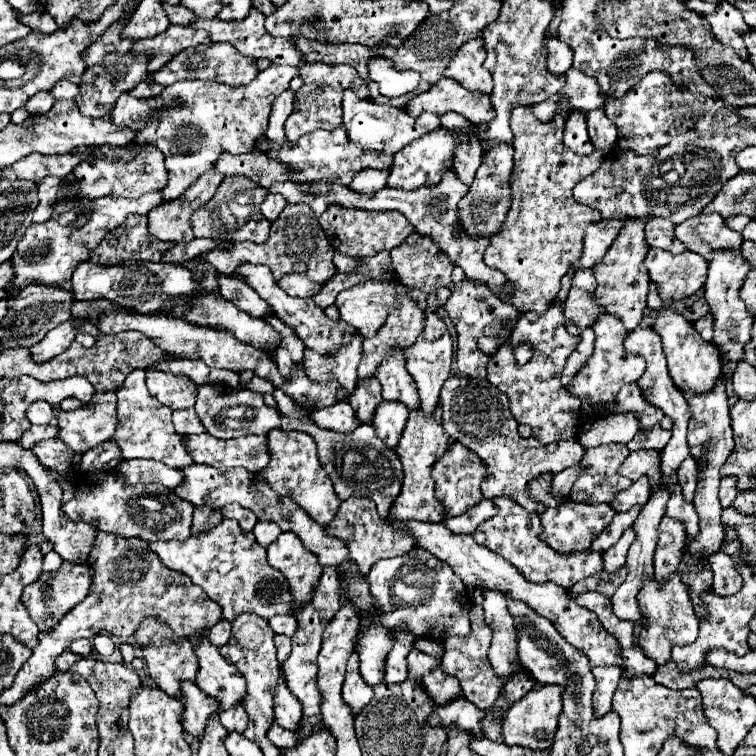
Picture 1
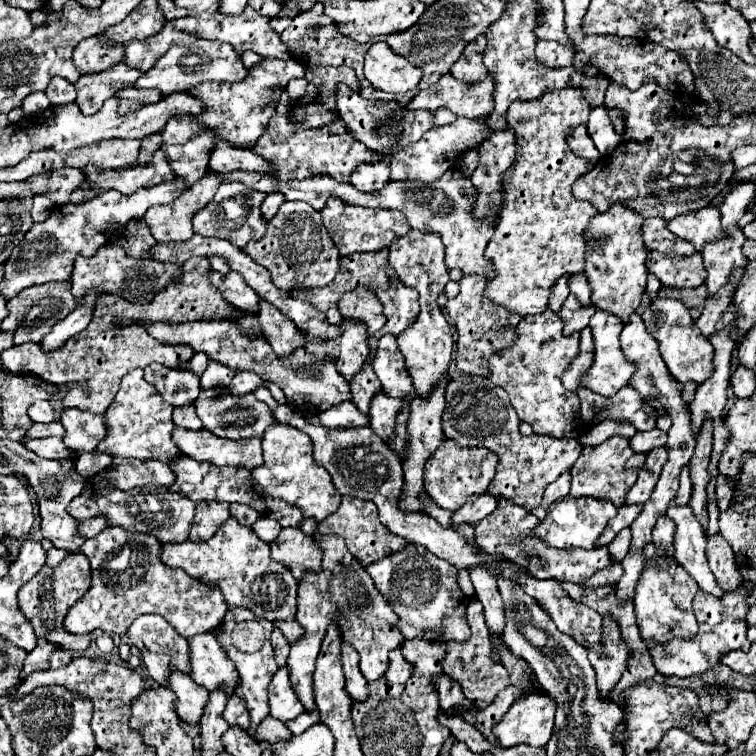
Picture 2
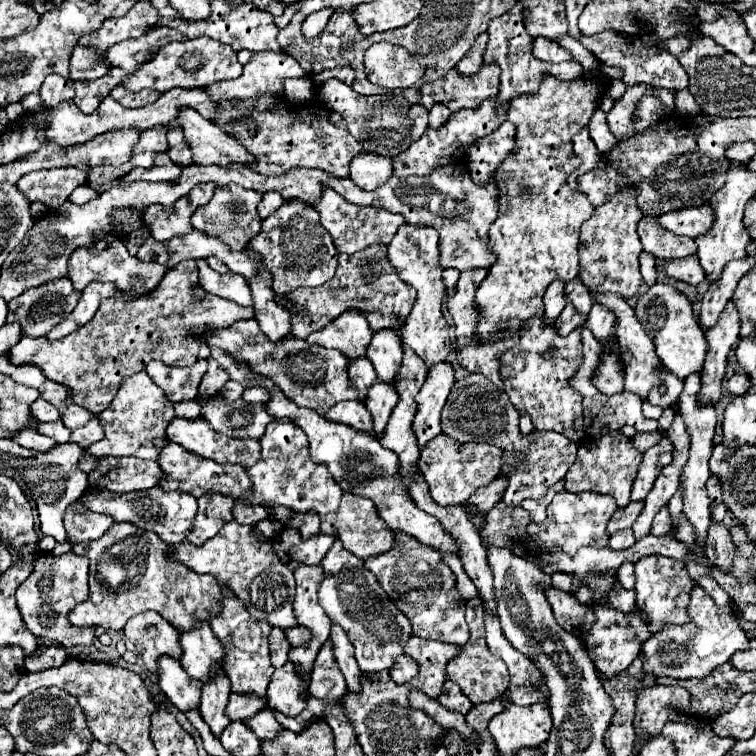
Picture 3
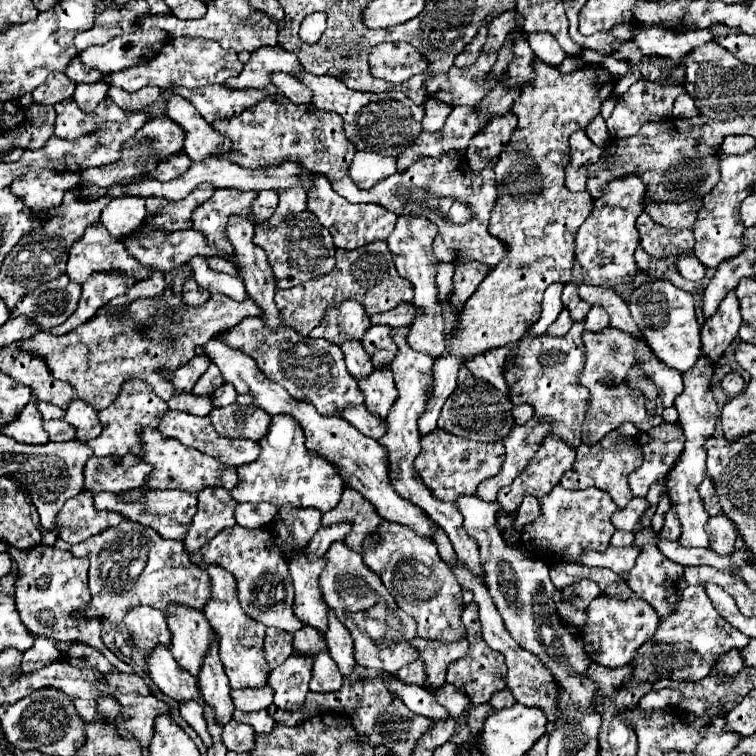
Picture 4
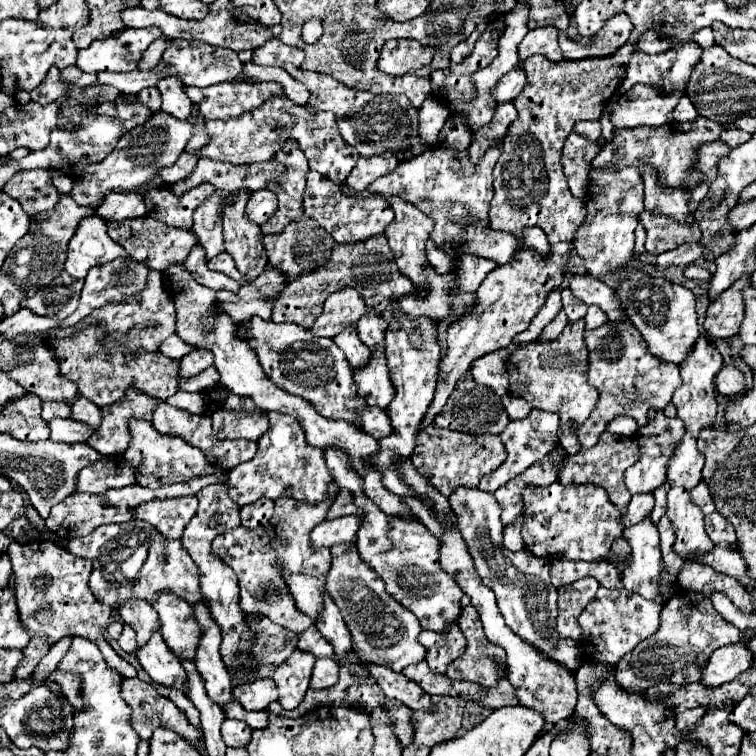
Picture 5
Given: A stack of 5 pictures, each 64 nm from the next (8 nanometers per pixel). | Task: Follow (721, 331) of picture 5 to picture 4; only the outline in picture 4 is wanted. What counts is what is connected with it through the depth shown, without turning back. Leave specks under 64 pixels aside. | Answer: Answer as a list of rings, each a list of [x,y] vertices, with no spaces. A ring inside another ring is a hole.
[[[732,290],[724,296],[718,310],[702,324],[702,352],[708,354],[718,364],[722,352],[738,336],[740,324],[742,324],[740,302],[736,290]]]

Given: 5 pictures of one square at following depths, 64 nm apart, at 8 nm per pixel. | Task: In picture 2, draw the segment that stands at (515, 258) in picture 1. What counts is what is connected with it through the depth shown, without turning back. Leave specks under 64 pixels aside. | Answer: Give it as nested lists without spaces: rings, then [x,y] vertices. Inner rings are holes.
[[[554,88],[546,90],[540,98],[522,102],[516,100],[510,104],[506,120],[508,126],[516,132],[516,158],[514,164],[502,174],[502,188],[504,188],[504,202],[498,216],[498,222],[494,226],[494,234],[486,246],[486,256],[492,258],[494,264],[494,278],[486,282],[484,296],[492,300],[494,306],[504,306],[514,314],[526,316],[526,314],[540,314],[548,306],[548,292],[552,284],[568,274],[580,274],[584,270],[584,228],[588,226],[590,218],[598,214],[598,210],[588,204],[586,200],[578,200],[572,194],[572,184],[576,178],[580,178],[586,170],[592,166],[588,160],[578,158],[566,142],[566,130],[576,128],[580,124],[588,122],[592,106],[586,102],[582,88]]]

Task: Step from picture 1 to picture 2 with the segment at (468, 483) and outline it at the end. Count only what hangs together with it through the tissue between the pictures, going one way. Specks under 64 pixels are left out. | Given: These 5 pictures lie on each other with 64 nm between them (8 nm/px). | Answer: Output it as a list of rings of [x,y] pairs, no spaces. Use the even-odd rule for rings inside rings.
[[[446,438],[424,466],[426,492],[432,496],[432,500],[438,506],[456,512],[456,508],[460,508],[460,504],[464,504],[468,496],[480,494],[488,488],[488,484],[496,474],[496,464],[498,464],[498,456],[488,448],[478,448],[478,446],[460,448],[460,444]]]

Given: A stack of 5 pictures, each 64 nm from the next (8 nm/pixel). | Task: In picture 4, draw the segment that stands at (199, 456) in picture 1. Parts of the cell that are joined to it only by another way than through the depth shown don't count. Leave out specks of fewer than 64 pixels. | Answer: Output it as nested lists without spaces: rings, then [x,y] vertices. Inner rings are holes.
[[[166,410],[160,418],[158,432],[162,432],[168,438],[178,438],[182,444],[196,448],[196,450],[220,460],[224,466],[242,466],[242,464],[256,460],[260,454],[260,446],[254,440],[232,440],[232,438],[224,438],[224,436],[216,434],[208,416],[200,418],[200,416],[192,416],[192,414],[178,412],[178,410]]]

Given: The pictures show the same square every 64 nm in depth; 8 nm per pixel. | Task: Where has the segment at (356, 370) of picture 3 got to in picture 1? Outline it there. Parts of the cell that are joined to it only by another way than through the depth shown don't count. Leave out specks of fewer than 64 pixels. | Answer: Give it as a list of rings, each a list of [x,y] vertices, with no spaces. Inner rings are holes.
[[[374,376],[358,380],[354,392],[348,398],[352,408],[356,410],[356,416],[360,416],[362,424],[368,424],[372,420],[372,412],[380,400],[382,400],[380,382]]]

